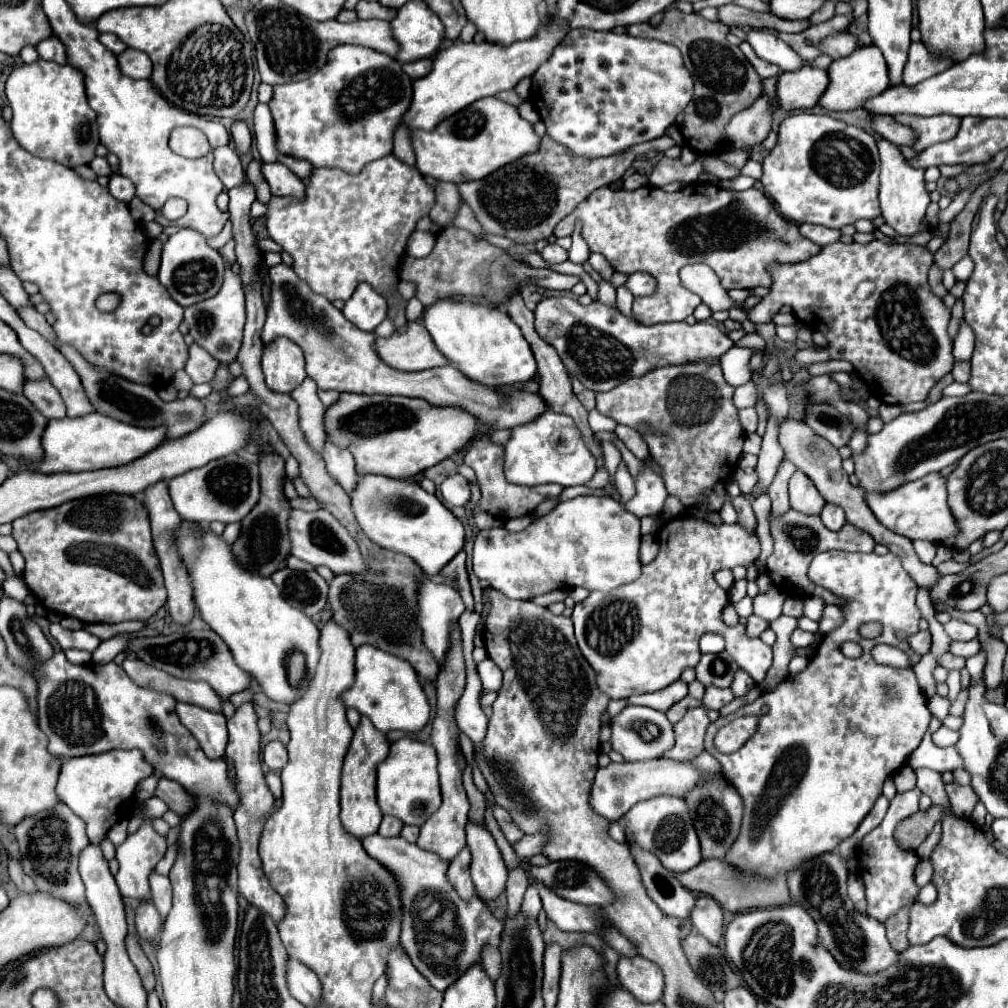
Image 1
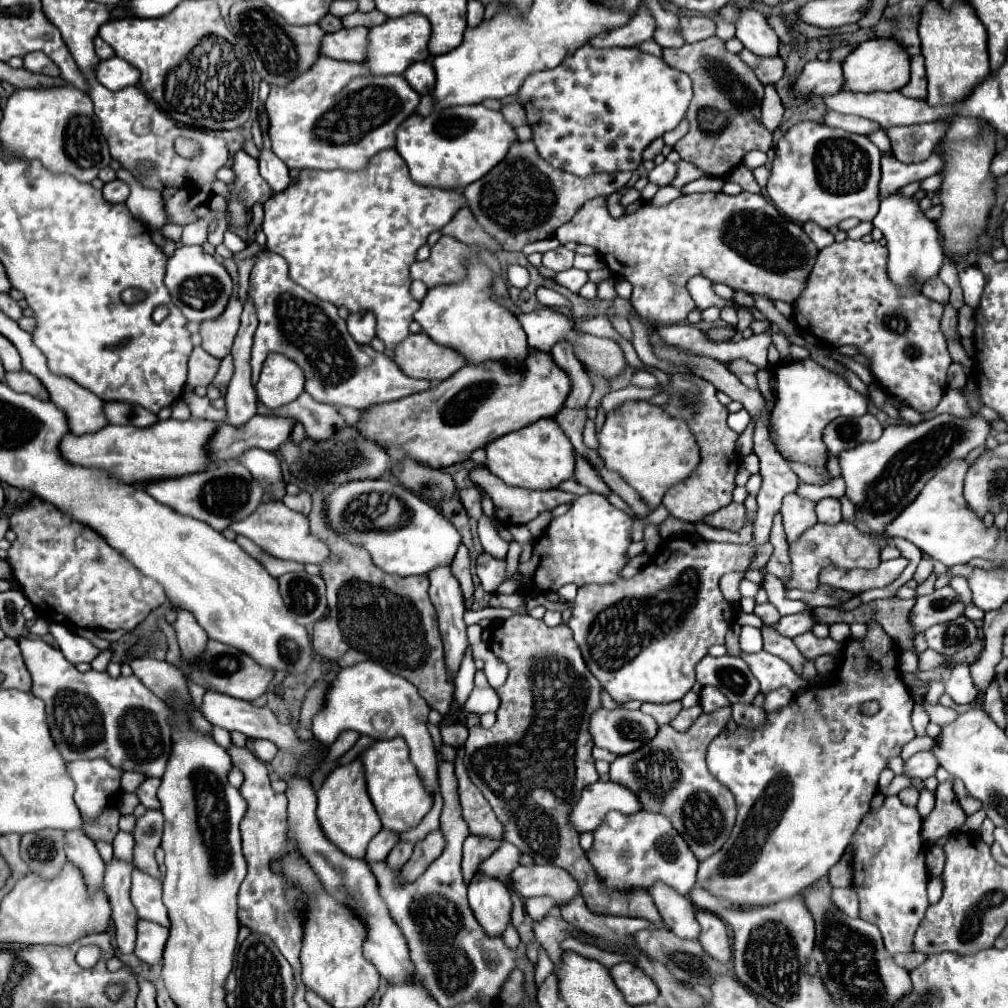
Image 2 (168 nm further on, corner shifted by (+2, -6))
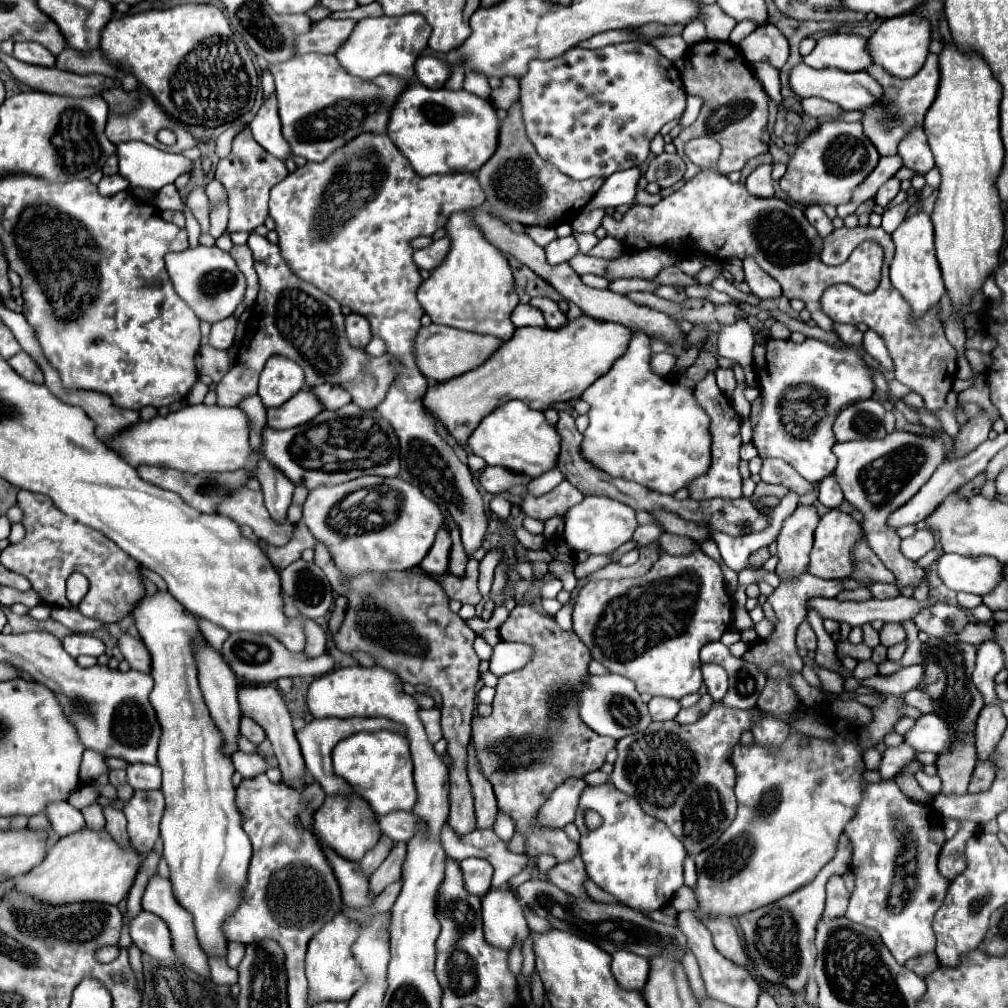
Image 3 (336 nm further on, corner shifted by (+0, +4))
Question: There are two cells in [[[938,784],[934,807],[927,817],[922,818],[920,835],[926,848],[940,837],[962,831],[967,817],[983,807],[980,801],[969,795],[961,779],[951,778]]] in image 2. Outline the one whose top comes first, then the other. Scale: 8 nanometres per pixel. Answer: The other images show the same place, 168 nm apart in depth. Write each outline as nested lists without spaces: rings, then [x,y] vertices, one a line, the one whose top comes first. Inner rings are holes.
[[[951,778],[951,780],[953,792],[955,792],[957,802],[959,803],[961,809],[963,809],[963,812],[966,813],[966,815],[972,815],[976,811],[982,809],[982,803],[977,799],[974,799],[972,795],[969,795],[964,783],[961,782],[961,779]]]
[[[952,780],[938,784],[934,807],[927,817],[922,818],[920,835],[926,848],[934,845],[940,837],[962,831],[968,817],[957,802]]]

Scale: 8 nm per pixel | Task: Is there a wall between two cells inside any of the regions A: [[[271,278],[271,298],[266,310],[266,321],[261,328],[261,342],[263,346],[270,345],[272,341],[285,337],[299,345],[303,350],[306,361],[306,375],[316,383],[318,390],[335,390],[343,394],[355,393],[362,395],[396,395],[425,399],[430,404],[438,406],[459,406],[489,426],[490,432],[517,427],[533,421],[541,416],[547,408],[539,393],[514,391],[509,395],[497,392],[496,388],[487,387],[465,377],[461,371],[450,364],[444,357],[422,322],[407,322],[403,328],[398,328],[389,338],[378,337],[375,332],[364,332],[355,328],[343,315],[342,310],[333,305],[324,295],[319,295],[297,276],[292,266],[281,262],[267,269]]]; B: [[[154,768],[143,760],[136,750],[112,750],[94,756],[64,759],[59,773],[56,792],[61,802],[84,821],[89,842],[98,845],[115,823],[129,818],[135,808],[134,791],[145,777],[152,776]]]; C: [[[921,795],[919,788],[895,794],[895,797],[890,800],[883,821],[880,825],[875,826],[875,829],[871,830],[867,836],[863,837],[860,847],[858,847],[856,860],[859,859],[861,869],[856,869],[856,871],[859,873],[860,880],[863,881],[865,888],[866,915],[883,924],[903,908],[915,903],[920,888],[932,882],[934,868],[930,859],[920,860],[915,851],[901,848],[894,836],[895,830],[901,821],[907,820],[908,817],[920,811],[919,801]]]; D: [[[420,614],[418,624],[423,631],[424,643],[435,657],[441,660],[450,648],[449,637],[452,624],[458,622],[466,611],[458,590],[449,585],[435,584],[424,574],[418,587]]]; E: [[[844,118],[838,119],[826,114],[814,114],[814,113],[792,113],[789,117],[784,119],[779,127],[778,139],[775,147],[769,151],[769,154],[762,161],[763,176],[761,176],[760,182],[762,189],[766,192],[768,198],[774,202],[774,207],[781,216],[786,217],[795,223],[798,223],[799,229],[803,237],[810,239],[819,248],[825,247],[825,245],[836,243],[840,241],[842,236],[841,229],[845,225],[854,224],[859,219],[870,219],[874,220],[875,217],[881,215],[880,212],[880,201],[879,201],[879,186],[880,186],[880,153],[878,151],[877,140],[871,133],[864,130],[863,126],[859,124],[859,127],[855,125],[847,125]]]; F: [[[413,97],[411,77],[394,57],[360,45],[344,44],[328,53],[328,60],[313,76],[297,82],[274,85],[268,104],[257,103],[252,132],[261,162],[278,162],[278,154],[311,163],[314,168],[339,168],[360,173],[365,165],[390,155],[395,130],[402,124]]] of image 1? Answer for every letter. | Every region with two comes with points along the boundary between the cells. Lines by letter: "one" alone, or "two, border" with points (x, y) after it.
A: two, border (376, 336), (375, 349), (378, 356), (400, 370), (424, 370), (449, 364)
B: one
C: two, border (920, 860), (913, 873), (914, 879), (920, 887)
D: one
E: two, border (799, 225), (803, 222), (813, 222), (840, 230)
F: two, border (268, 104), (267, 106), (274, 122), (275, 146), (279, 153)

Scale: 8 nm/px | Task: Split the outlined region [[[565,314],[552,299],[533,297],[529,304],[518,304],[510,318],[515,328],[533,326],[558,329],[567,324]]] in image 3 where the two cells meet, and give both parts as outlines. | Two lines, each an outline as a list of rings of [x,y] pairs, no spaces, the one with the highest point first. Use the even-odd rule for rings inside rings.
[[[533,297],[529,304],[535,307],[543,313],[546,327],[550,329],[562,328],[563,325],[567,324],[568,318],[558,307],[557,302],[548,299],[547,297]]]
[[[518,304],[511,312],[511,321],[515,328],[520,327],[546,327],[543,313],[531,304]]]

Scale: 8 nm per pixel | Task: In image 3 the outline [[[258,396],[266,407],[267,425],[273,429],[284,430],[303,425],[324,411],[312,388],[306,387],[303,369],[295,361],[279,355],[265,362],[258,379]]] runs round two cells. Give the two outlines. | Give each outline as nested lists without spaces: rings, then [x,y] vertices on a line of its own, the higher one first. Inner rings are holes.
[[[274,355],[265,362],[258,379],[258,396],[266,409],[289,401],[305,384],[304,371],[295,361]]]
[[[303,386],[289,401],[266,411],[268,427],[284,430],[312,421],[324,408],[312,392],[312,388]]]

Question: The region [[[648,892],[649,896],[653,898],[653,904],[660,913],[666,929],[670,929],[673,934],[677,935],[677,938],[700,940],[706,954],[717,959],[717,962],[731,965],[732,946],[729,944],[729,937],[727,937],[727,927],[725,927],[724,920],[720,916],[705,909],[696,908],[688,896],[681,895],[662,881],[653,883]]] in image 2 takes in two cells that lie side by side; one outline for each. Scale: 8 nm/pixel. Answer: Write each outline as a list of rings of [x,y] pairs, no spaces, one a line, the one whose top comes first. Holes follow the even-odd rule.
[[[662,881],[653,883],[648,892],[666,929],[670,929],[677,938],[698,940],[700,926],[696,918],[696,906],[688,896],[681,895]]]
[[[696,908],[696,918],[700,926],[700,940],[706,954],[722,964],[731,965],[732,946],[727,937],[724,920],[716,913]]]

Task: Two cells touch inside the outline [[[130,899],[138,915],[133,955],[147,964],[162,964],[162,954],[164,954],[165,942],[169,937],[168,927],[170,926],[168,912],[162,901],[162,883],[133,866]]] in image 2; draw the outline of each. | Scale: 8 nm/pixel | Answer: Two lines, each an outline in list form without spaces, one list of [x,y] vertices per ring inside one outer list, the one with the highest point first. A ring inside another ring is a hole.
[[[135,866],[132,869],[130,899],[138,919],[153,921],[167,928],[170,926],[168,912],[162,901],[162,883]]]
[[[138,919],[133,955],[147,964],[162,964],[162,954],[168,937],[169,928],[153,921]]]

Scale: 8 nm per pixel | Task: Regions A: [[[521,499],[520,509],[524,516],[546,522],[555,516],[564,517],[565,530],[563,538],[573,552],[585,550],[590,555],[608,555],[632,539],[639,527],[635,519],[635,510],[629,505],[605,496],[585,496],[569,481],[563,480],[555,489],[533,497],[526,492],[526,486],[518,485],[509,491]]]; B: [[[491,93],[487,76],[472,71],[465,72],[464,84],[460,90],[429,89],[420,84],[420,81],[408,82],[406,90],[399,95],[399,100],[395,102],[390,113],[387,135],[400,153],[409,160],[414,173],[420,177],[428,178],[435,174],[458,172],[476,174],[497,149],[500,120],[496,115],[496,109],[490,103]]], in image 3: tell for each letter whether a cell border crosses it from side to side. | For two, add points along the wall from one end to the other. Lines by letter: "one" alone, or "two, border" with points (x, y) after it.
A: two, border (585, 497), (573, 505), (564, 516)
B: two, border (461, 88), (475, 95), (489, 100)

